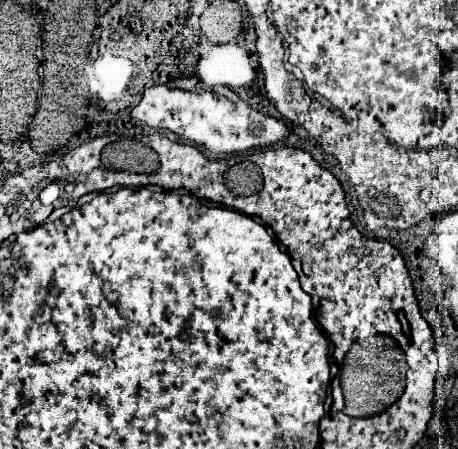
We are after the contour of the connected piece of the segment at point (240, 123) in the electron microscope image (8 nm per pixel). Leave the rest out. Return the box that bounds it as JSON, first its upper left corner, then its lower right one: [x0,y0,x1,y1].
[131,85,289,155]

